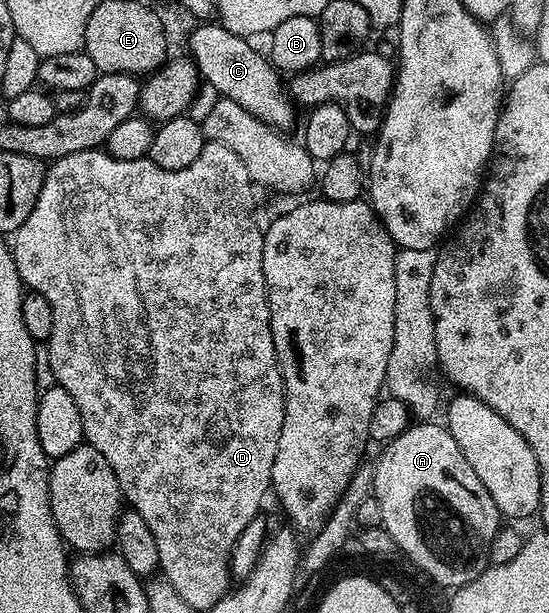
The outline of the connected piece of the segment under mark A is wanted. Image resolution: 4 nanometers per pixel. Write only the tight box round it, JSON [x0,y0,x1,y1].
[372,424,500,591]

